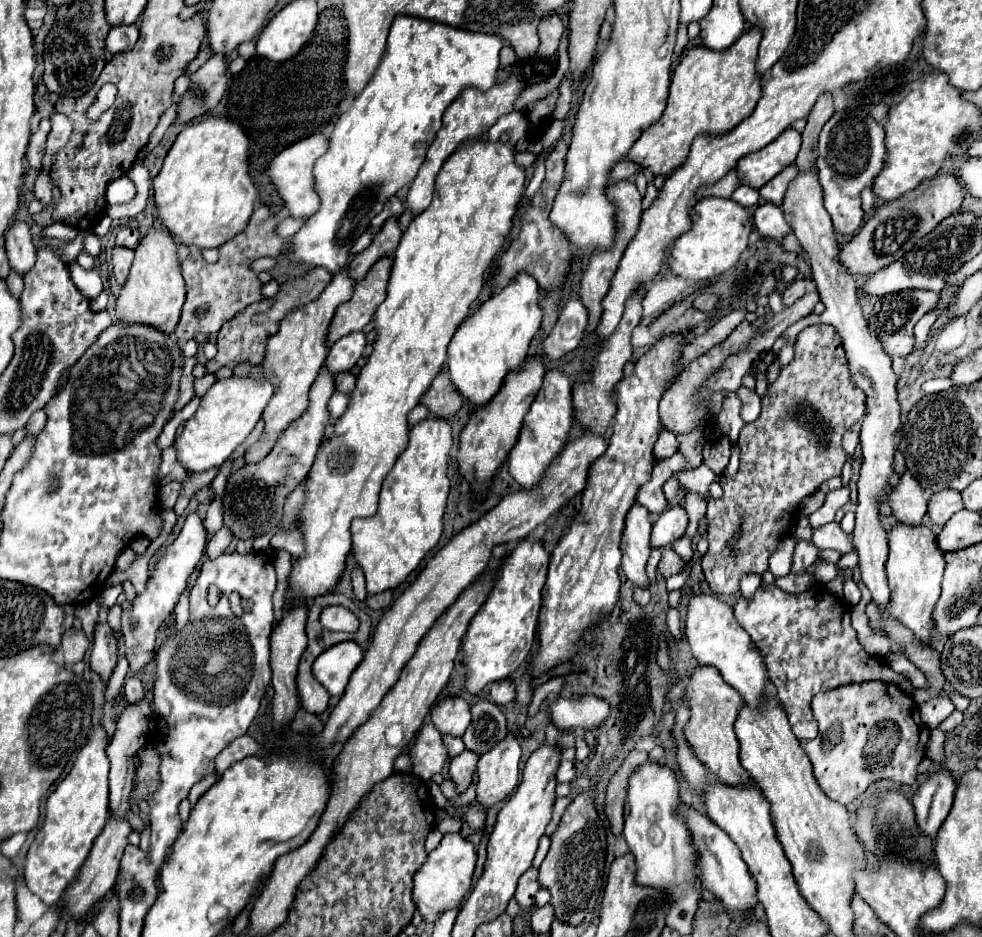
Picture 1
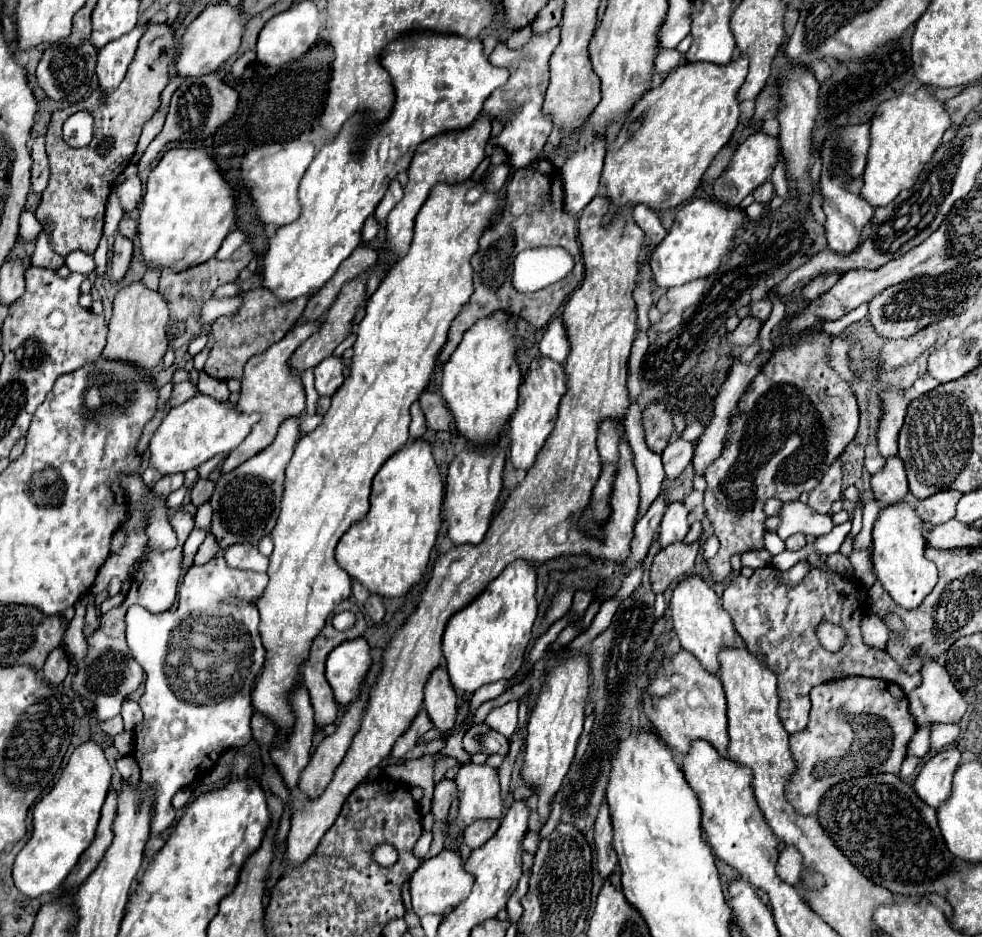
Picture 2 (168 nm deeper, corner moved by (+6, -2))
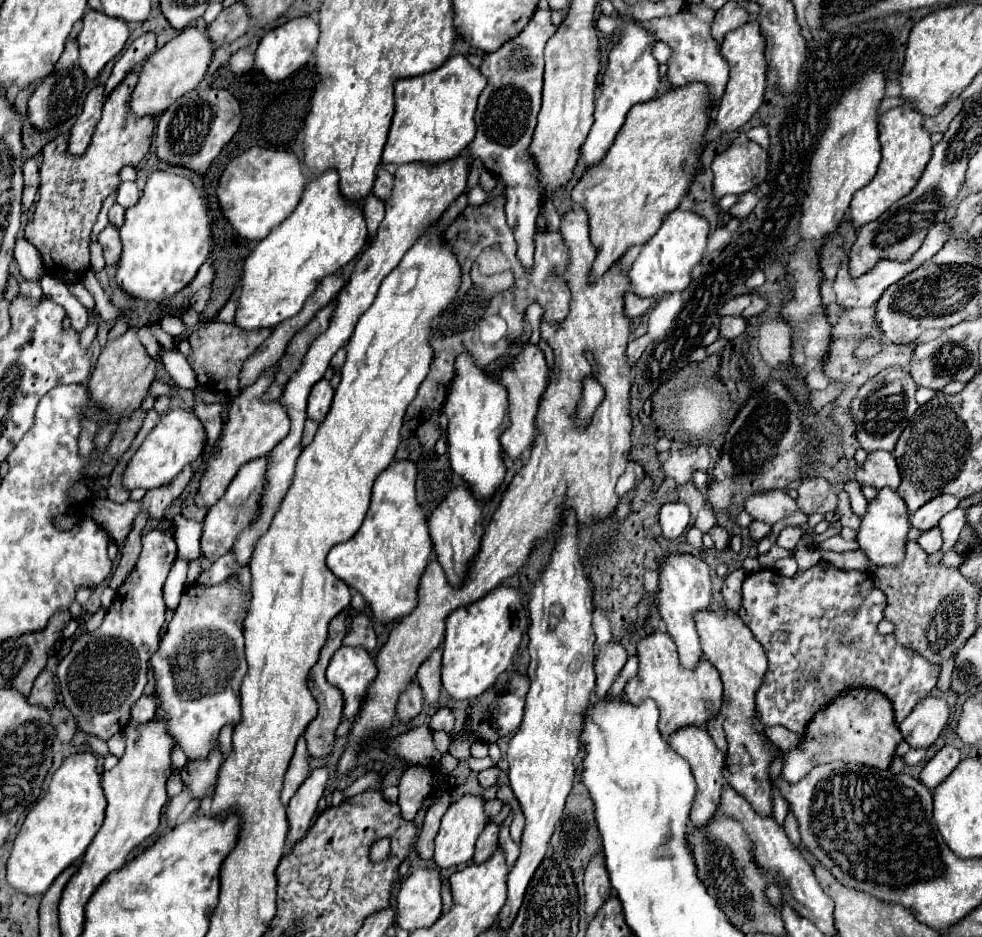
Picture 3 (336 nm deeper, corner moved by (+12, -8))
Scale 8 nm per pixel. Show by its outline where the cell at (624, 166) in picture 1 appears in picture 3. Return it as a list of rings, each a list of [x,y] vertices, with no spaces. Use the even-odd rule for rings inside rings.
[[[600,14],[596,18],[596,28],[606,34],[614,34],[616,30],[620,30],[620,42],[616,44],[616,50],[610,52],[606,74],[604,74],[602,86],[600,86],[600,96],[596,98],[594,124],[582,146],[582,158],[584,158],[586,166],[598,164],[606,156],[620,126],[626,120],[628,110],[634,104],[652,100],[658,94],[658,86],[660,86],[658,60],[652,56],[652,50],[650,50],[652,44],[656,42],[656,36],[652,36],[648,30],[640,28],[634,20],[628,20],[628,18],[622,20],[622,16],[618,16],[618,14],[610,14],[610,16]]]

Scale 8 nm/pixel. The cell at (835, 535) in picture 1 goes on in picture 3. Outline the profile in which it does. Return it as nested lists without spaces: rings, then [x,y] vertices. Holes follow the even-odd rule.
[[[770,490],[770,492],[754,492],[744,500],[744,510],[760,522],[774,526],[784,516],[790,516],[798,510],[796,502],[784,490]]]

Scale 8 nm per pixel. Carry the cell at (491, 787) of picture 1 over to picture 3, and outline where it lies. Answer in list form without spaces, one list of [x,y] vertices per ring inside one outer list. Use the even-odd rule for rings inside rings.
[[[464,796],[462,800],[458,800],[456,804],[452,804],[448,808],[448,812],[442,818],[440,824],[440,832],[434,840],[434,864],[436,868],[452,868],[452,866],[460,866],[472,860],[474,856],[474,846],[476,840],[480,836],[480,832],[486,826],[486,814],[484,814],[484,798],[482,796]]]

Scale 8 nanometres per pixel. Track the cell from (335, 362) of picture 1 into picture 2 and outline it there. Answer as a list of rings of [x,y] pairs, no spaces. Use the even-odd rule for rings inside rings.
[[[328,356],[324,358],[316,368],[314,368],[314,378],[316,378],[316,390],[320,396],[332,396],[338,386],[344,382],[342,376],[342,358],[338,356]]]

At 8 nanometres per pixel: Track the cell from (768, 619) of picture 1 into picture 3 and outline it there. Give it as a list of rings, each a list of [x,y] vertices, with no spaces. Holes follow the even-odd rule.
[[[812,566],[800,576],[786,578],[766,568],[750,574],[742,586],[742,606],[738,616],[752,630],[754,638],[764,646],[768,656],[768,670],[764,682],[756,692],[756,710],[766,726],[786,726],[798,734],[806,732],[810,720],[824,710],[832,700],[852,688],[872,688],[888,696],[894,706],[896,726],[914,710],[914,706],[930,694],[940,676],[940,666],[928,662],[912,648],[896,642],[894,636],[876,632],[878,622],[884,618],[886,596],[874,586],[874,576],[860,570],[838,570],[834,566]]]

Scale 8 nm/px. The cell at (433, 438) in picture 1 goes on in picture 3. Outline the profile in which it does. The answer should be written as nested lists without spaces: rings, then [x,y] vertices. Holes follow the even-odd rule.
[[[404,460],[388,466],[374,482],[372,504],[360,530],[348,542],[336,544],[326,558],[330,572],[364,596],[376,622],[394,622],[414,610],[418,582],[432,552],[428,524],[420,516],[414,484],[414,462]]]

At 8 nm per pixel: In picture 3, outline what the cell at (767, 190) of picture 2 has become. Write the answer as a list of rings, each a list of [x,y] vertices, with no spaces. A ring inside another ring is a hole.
[[[752,192],[740,194],[740,196],[738,196],[738,202],[728,210],[728,214],[730,214],[732,218],[746,218],[756,204],[758,204],[758,196],[754,196]]]

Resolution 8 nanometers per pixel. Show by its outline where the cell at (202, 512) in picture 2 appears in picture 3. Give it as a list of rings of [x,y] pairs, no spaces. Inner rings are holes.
[[[178,518],[178,530],[174,534],[174,540],[178,544],[178,556],[186,562],[192,562],[200,558],[200,536],[202,536],[202,524],[194,520]]]

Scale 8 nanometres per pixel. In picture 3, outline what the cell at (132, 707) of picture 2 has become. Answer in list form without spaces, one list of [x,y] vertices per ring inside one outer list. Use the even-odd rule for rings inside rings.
[[[156,693],[142,696],[136,704],[136,708],[132,708],[132,720],[148,720],[154,716],[154,710],[158,708],[158,696]]]

